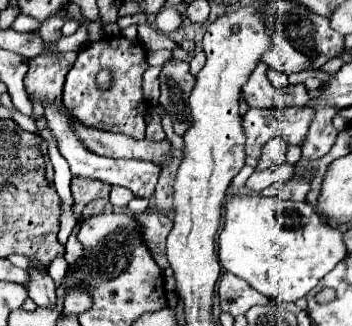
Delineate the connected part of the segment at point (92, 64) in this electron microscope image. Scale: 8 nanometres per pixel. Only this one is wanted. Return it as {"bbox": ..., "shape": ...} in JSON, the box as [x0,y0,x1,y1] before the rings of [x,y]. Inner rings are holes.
{"bbox":[63,37,147,139],"shape":[[[107,37],[85,45],[75,65],[65,77],[63,103],[81,123],[107,129],[113,133],[125,133],[133,139],[145,139],[145,101],[141,95],[141,75],[147,69],[147,51],[139,41],[125,37]],[[105,69],[115,75],[115,83],[109,89],[97,87],[97,73]]]}

